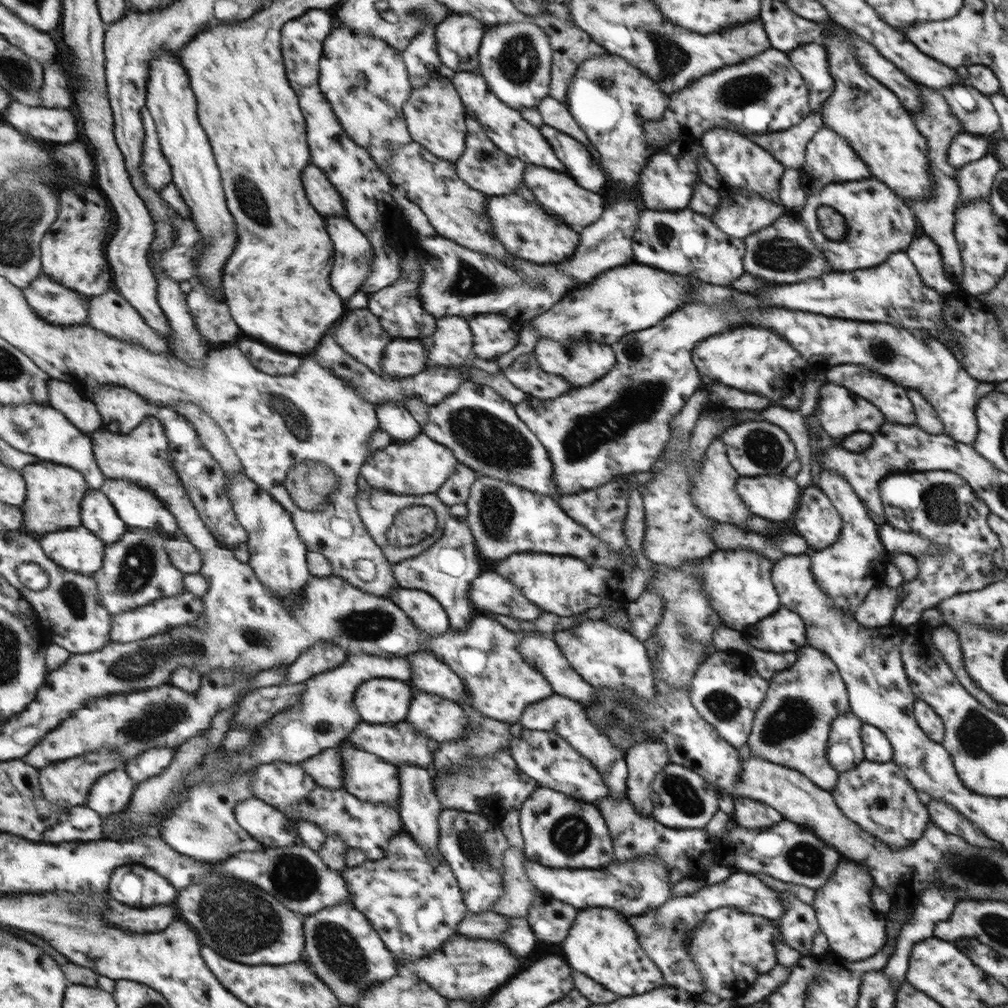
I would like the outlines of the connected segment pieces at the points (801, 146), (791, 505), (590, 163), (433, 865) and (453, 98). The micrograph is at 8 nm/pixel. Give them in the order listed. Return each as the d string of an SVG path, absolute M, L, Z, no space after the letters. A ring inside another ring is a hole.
M822 102L822 107L819 108L819 111L811 111L808 116L800 124L797 124L796 127L790 127L786 131L780 131L780 132L773 132L773 133L762 133L762 134L746 134L746 132L742 132L744 135L750 136L750 139L752 141L756 141L759 145L761 145L762 148L766 149L768 152L773 153L775 157L783 165L785 165L785 168L793 168L794 170L802 170L804 168L805 159L804 152L806 152L806 144L812 140L812 137L814 134L816 134L816 131L820 130L821 126L823 125L823 105L824 102Z
M783 473L740 477L737 492L749 506L751 514L774 522L792 517L801 501L800 487L795 478Z
M543 124L539 129L556 156L565 164L570 177L582 185L582 188L592 192L602 189L608 178L605 171L596 166L585 144L547 124Z
M406 830L393 836L385 862L366 860L357 867L346 867L343 875L352 894L350 901L365 914L396 959L414 962L442 948L446 940L456 935L458 924L469 912L450 865L440 855L426 854Z
M444 77L438 80L431 80L426 86L414 90L409 103L405 104L406 124L408 125L409 133L413 137L413 141L429 149L434 156L441 157L442 160L447 160L452 163L460 158L460 155L465 151L465 142L467 137L467 124L465 106L458 92L455 90L451 80Z

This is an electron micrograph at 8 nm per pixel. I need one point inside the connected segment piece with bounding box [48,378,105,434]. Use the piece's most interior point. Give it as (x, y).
(79, 407)

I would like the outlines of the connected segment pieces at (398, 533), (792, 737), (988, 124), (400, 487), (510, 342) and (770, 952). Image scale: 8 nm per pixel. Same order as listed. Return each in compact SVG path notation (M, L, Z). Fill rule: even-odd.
M406 507L393 520L388 541L392 546L412 546L428 538L437 529L435 512L428 507Z
M804 646L800 647L796 653L797 659L792 666L785 671L777 672L770 678L768 698L757 710L752 734L749 736L750 744L746 746L755 755L774 761L774 764L786 765L786 768L804 773L814 784L831 791L837 786L840 773L829 763L829 735L832 734L833 720L852 710L849 705L848 686L837 664L821 649Z
M963 84L937 90L946 99L951 112L961 122L962 132L978 134L999 133L1000 123L989 96Z
M420 433L417 439L408 443L391 443L386 449L376 451L366 460L361 475L376 490L400 496L420 496L439 491L456 471L458 464L460 462L450 449Z
M478 314L467 321L473 334L472 358L496 360L517 345L516 322L501 314Z
M723 906L705 916L704 922L690 934L689 957L698 965L706 982L705 990L721 999L736 999L758 978L778 966L776 932L779 926L771 919L742 912L741 907Z

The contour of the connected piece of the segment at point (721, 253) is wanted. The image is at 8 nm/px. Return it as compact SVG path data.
M686 207L674 211L645 209L640 214L640 220L642 220L642 224L638 224L638 228L633 235L634 261L652 266L652 268L660 268L664 272L683 274L688 277L694 276L701 282L720 286L734 283L735 280L740 279L746 273L744 266L742 266L742 260L744 260L746 252L744 239L726 235L718 229L718 225L714 224L710 217Z

